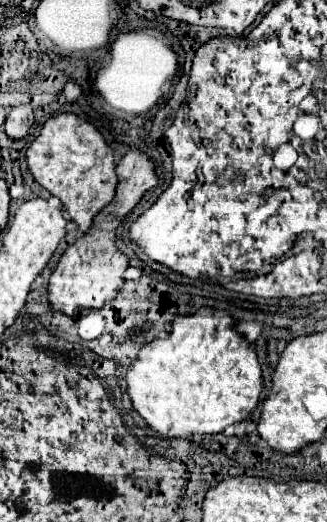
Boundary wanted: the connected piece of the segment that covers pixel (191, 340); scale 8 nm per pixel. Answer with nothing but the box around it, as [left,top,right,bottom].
[127,309,263,437]

